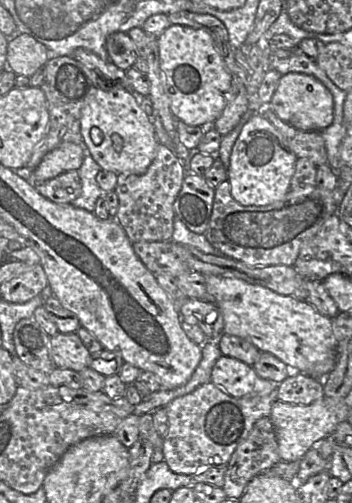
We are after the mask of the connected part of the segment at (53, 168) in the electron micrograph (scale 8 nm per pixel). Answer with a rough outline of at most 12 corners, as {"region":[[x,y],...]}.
{"region":[[63,143],[32,171],[37,185],[64,172],[78,170],[83,144]]}

